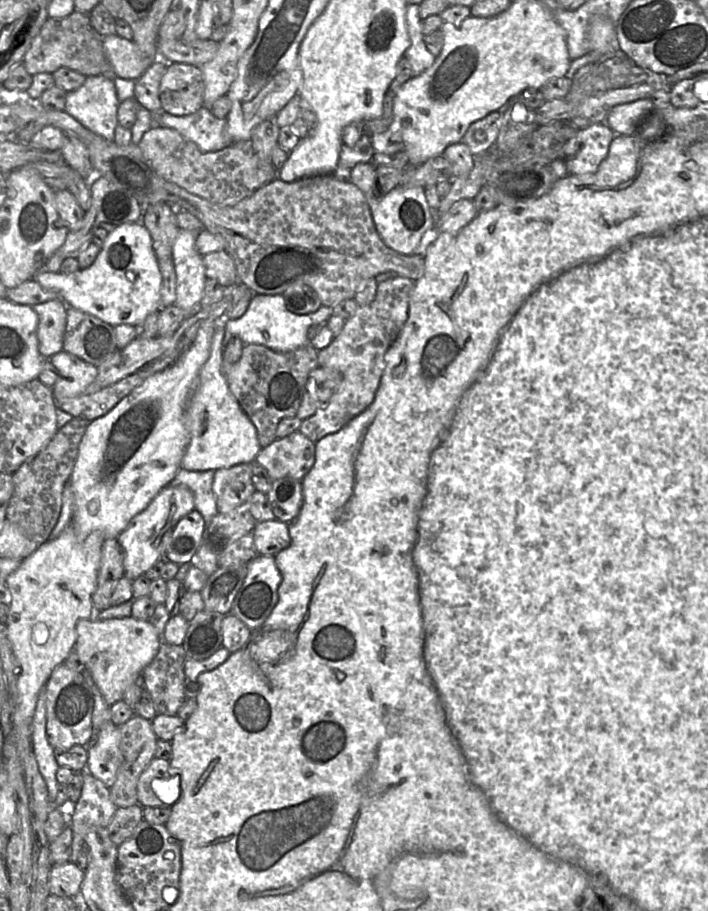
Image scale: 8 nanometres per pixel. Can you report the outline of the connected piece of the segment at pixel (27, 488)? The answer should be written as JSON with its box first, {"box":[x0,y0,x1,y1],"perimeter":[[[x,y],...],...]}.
{"box":[7,417,89,544],"perimeter":[[[73,417],[48,443],[48,445],[38,454],[25,461],[13,474],[14,491],[7,507],[7,520],[17,525],[21,531],[37,544],[41,544],[49,539],[50,533],[56,525],[62,507],[62,494],[66,482],[71,478],[72,470],[78,455],[81,439],[89,421]]]}

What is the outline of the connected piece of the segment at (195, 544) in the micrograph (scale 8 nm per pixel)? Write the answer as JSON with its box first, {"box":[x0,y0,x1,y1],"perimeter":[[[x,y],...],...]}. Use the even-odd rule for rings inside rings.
{"box":[161,510,207,564],"perimeter":[[[197,510],[182,517],[162,537],[161,558],[175,564],[192,564],[200,546],[207,540],[207,523]]]}

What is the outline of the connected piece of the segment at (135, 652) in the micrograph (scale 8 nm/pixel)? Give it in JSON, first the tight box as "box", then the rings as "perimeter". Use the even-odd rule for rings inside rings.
{"box":[74,617,161,705],"perimeter":[[[133,617],[80,620],[76,625],[74,651],[99,689],[107,705],[120,701],[127,688],[136,682],[152,662],[161,646],[161,637],[149,622]]]}

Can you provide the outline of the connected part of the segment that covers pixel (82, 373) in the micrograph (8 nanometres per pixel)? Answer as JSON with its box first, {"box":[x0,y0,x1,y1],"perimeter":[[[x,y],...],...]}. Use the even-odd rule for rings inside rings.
{"box":[48,350,98,405],"perimeter":[[[64,350],[52,355],[48,360],[58,371],[58,379],[51,386],[56,405],[58,400],[82,394],[98,374],[94,365]]]}

